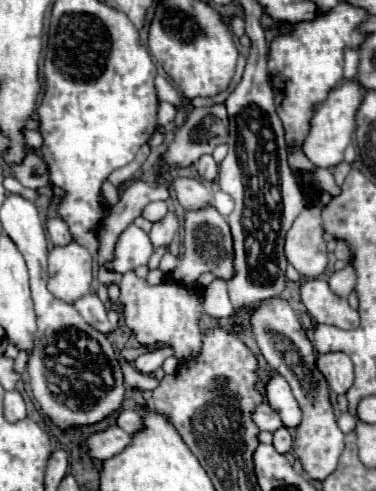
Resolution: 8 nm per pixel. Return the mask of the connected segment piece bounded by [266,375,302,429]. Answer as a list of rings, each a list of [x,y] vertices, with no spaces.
[[[274,375],[266,387],[266,399],[268,403],[272,405],[272,409],[278,411],[284,427],[288,429],[294,429],[300,425],[302,421],[302,413],[300,413],[300,405],[298,401],[294,399],[292,391],[290,391],[290,385],[286,383],[284,377],[280,375]]]

